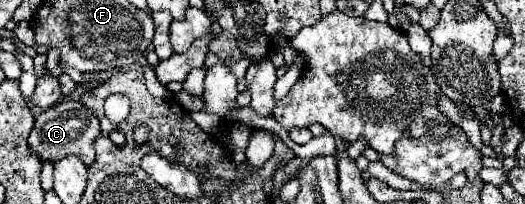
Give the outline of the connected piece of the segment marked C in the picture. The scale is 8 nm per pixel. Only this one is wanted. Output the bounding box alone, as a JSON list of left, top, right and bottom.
[28,100,100,166]

